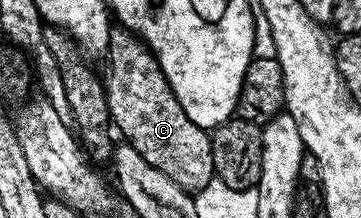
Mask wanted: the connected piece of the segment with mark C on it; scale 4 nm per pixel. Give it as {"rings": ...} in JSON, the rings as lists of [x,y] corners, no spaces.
{"rings":[[[116,28],[111,34],[111,48],[106,58],[105,88],[114,128],[124,142],[137,150],[145,162],[163,171],[189,194],[204,189],[215,177],[211,133],[197,127],[173,95],[165,71],[161,71],[154,53],[130,29]]]}

